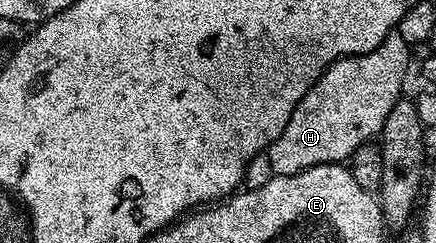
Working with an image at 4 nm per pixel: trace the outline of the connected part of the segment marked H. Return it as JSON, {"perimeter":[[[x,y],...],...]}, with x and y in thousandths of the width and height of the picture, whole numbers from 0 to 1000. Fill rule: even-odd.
{"perimeter":[[[899,136],[844,218],[771,247],[729,321],[725,350],[716,350],[716,366],[697,383],[697,399],[674,436],[661,514],[651,514],[651,547],[642,547],[642,564],[633,564],[633,580],[615,609],[622,708],[628,720],[677,720],[697,695],[745,671],[791,675],[803,634],[826,613],[826,597],[874,560],[881,498],[890,498],[890,465],[899,465],[899,432],[908,432],[915,407],[924,403],[922,354],[931,342],[931,288],[940,276],[940,218],[945,193],[927,156]]]}

